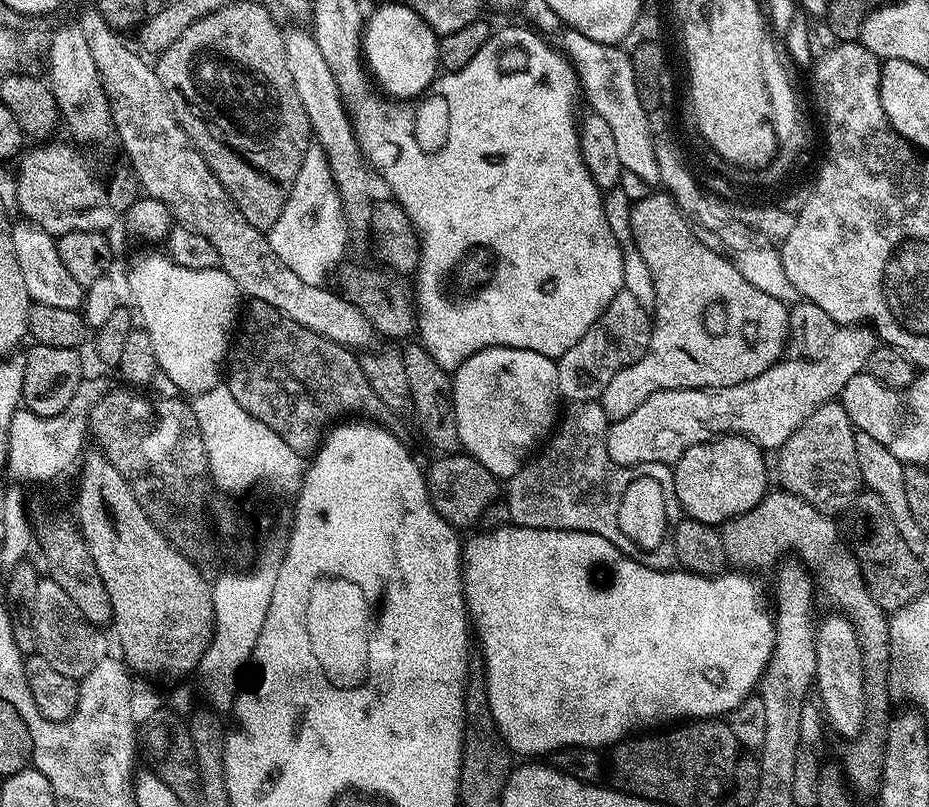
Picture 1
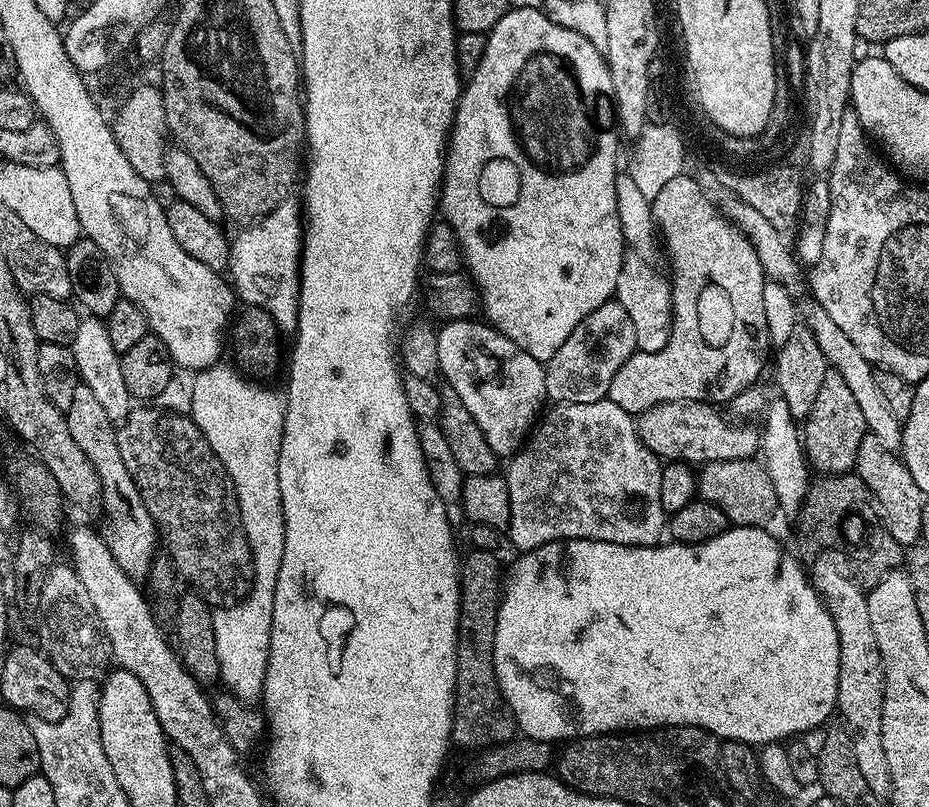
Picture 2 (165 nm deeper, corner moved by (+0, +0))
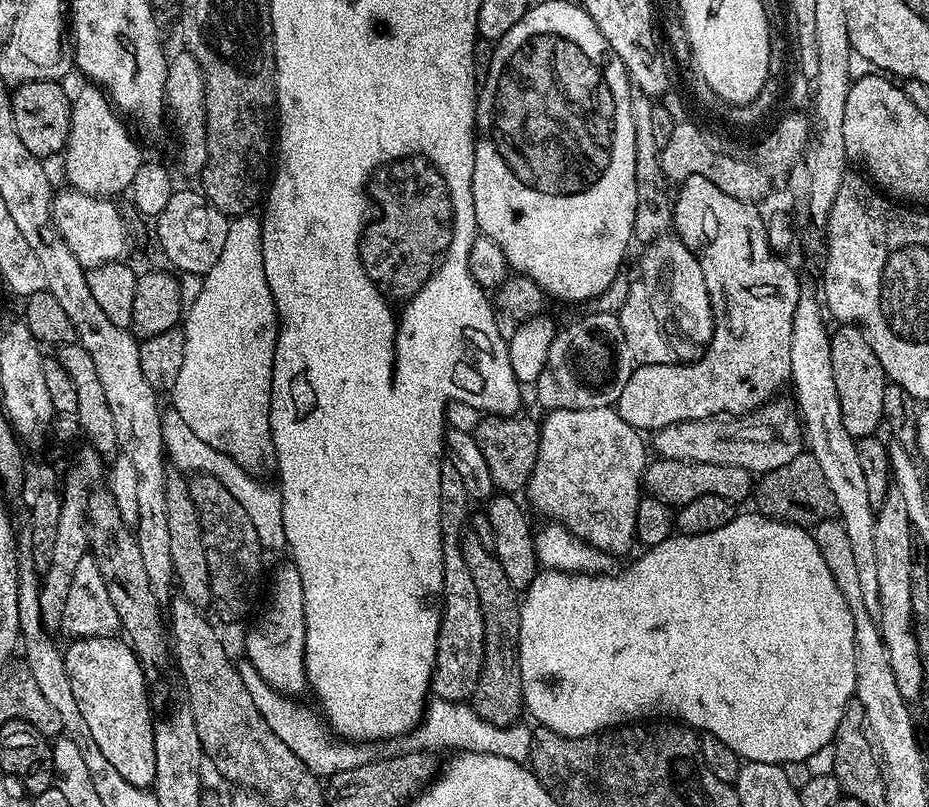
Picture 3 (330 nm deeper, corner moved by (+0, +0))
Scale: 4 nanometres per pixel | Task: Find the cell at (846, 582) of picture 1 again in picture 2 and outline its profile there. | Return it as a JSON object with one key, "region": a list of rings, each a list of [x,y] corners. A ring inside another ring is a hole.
{"region":[[[759,459],[711,460],[698,472],[699,499],[716,504],[726,514],[729,525],[741,528],[755,528],[767,525],[772,511],[777,511],[774,486]]]}

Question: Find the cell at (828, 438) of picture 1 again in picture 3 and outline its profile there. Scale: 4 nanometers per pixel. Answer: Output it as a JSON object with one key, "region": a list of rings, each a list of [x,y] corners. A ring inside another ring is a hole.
{"region":[[[840,324],[831,333],[830,362],[834,366],[834,386],[838,390],[838,406],[842,406],[842,426],[853,438],[877,435],[876,427],[885,419],[883,390],[886,377],[878,362],[878,354],[870,348],[870,342],[862,329],[854,324]]]}

